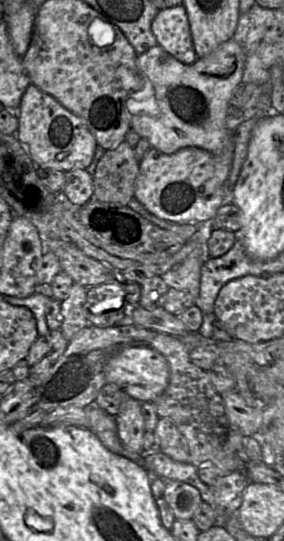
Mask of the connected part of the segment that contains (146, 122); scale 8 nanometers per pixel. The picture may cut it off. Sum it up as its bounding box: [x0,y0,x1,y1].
[125,39,245,155]

